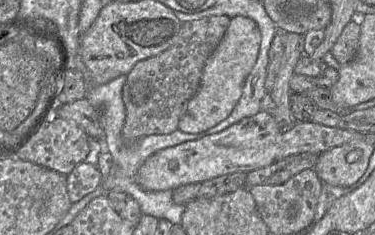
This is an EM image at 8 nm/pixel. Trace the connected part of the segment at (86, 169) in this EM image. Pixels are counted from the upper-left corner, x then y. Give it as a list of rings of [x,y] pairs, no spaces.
[[[86,162],[79,163],[66,178],[71,204],[80,201],[102,184],[102,177],[97,167]]]

